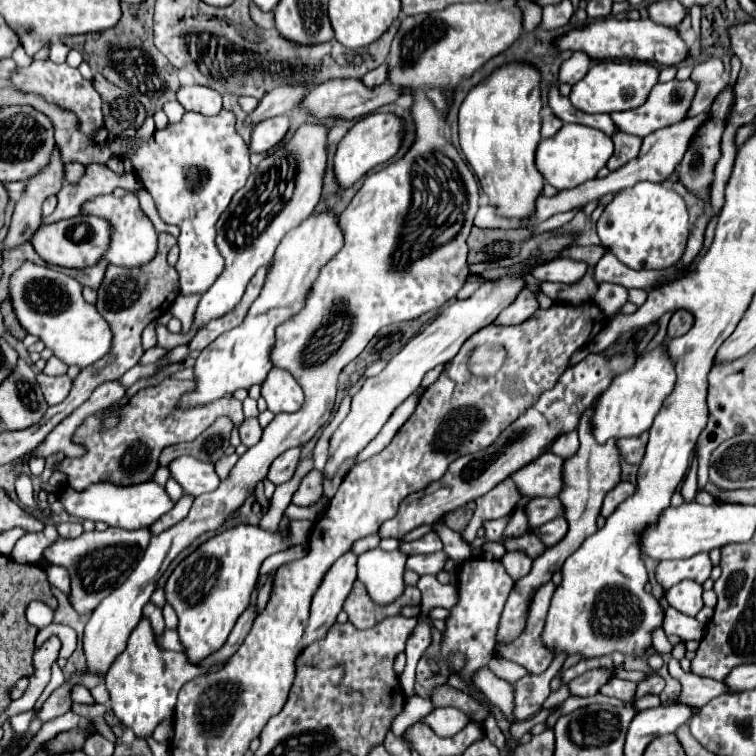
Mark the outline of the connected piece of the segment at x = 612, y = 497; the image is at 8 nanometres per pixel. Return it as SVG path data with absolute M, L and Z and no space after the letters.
M620 481L614 489L608 491L608 495L604 497L604 503L602 503L602 517L608 517L626 497L630 497L634 493L634 485L628 483L628 481Z

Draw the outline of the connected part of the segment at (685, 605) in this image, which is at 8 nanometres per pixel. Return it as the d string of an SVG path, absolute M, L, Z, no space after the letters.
M680 581L672 589L666 591L666 601L672 605L676 611L694 617L702 607L702 585L696 581Z

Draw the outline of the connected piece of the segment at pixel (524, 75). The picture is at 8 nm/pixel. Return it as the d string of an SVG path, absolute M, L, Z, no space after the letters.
M528 63L500 67L486 81L478 83L460 105L458 111L460 149L464 153L464 159L472 167L474 175L478 177L482 191L488 195L488 201L492 203L492 207L496 207L496 213L500 213L500 217L520 221L530 219L536 211L534 203L542 195L544 179L534 165L534 153L540 143L540 109L542 109L540 73Z

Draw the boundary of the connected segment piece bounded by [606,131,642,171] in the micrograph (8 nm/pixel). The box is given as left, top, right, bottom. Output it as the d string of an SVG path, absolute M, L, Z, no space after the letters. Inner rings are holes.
M618 131L616 135L612 135L612 141L614 141L616 149L614 149L614 155L610 157L610 161L606 165L610 171L616 171L616 169L620 169L620 165L626 165L628 161L638 157L640 145L642 145L640 137L628 135L624 131Z

